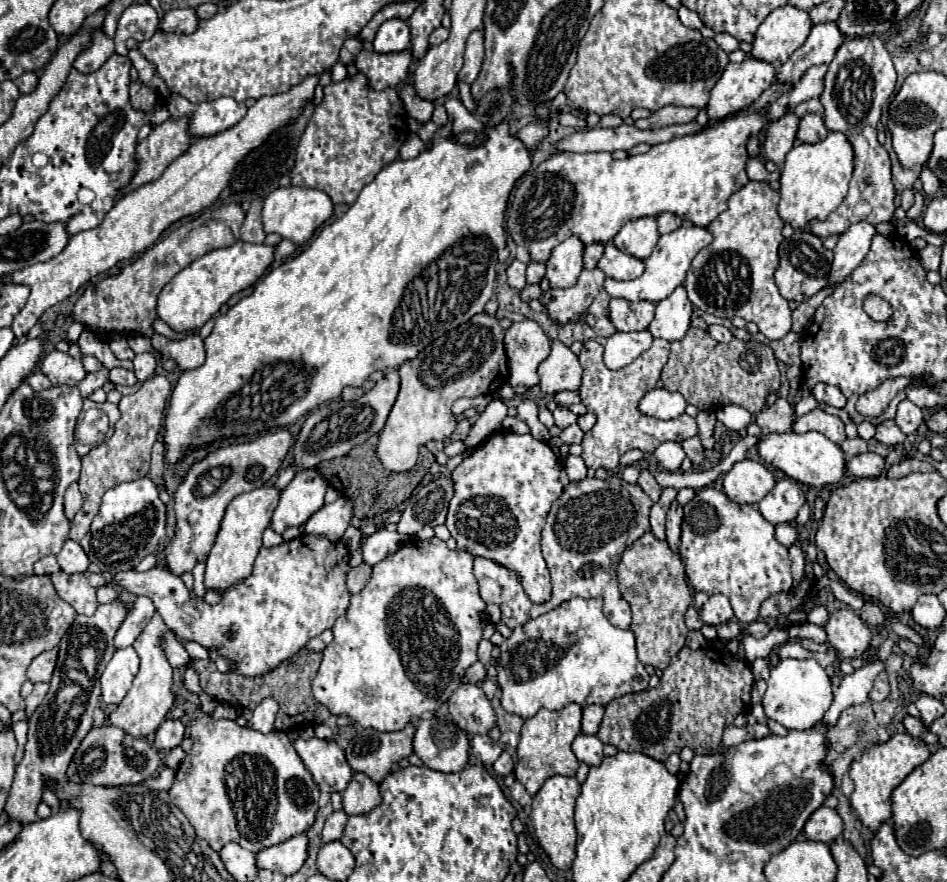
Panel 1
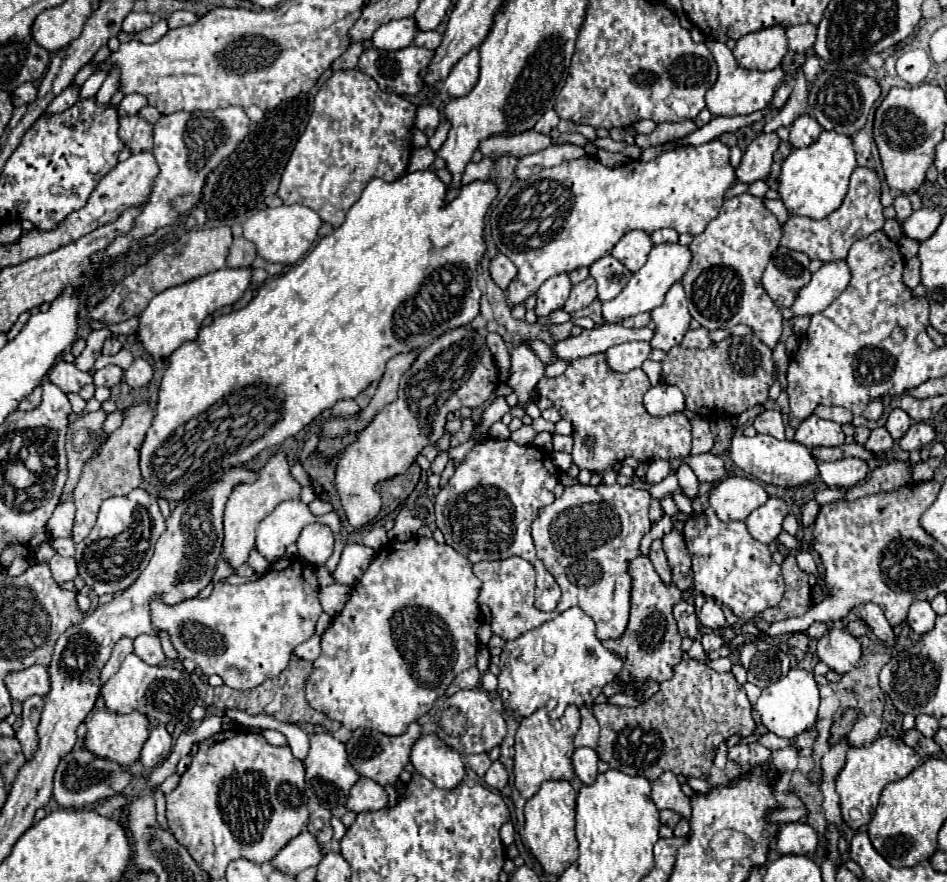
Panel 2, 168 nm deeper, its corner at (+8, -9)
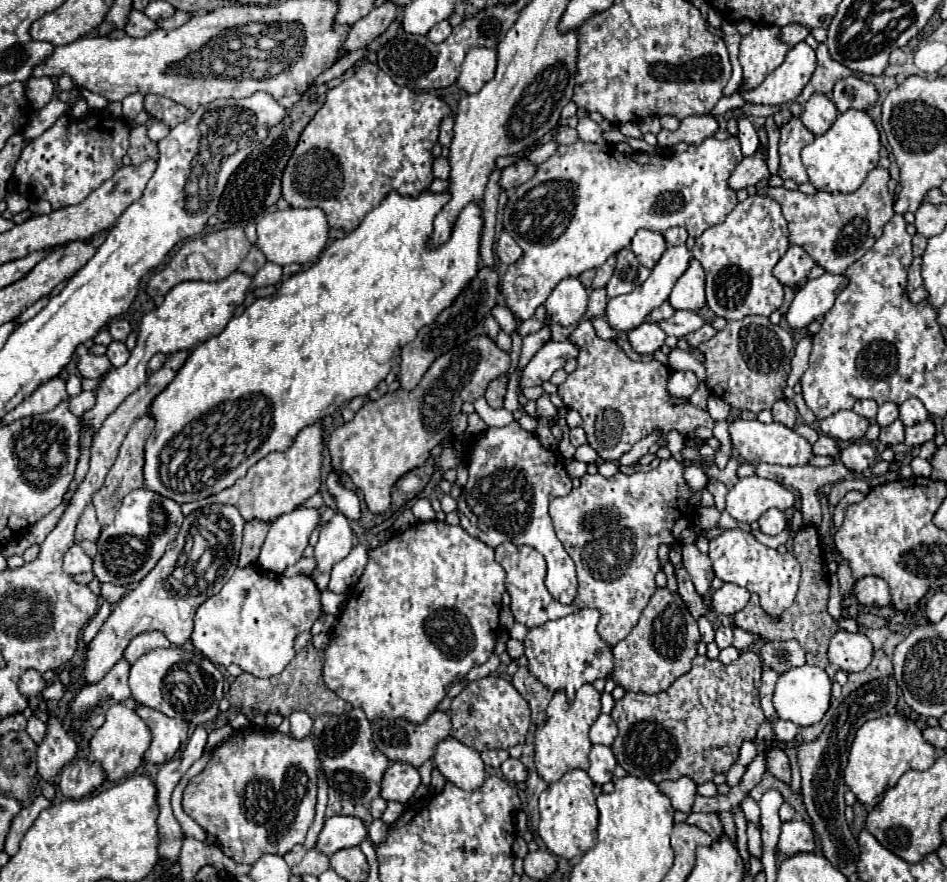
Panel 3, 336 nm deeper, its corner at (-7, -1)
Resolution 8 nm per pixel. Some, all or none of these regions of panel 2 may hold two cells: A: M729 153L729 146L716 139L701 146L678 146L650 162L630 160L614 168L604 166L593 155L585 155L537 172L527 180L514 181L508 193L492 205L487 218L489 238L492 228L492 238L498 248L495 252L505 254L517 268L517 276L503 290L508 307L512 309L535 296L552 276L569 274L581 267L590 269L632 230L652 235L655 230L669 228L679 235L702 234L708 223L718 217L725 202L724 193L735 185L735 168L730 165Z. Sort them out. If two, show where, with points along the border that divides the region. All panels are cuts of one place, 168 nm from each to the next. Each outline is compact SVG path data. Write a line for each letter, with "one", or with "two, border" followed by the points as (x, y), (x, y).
A: one

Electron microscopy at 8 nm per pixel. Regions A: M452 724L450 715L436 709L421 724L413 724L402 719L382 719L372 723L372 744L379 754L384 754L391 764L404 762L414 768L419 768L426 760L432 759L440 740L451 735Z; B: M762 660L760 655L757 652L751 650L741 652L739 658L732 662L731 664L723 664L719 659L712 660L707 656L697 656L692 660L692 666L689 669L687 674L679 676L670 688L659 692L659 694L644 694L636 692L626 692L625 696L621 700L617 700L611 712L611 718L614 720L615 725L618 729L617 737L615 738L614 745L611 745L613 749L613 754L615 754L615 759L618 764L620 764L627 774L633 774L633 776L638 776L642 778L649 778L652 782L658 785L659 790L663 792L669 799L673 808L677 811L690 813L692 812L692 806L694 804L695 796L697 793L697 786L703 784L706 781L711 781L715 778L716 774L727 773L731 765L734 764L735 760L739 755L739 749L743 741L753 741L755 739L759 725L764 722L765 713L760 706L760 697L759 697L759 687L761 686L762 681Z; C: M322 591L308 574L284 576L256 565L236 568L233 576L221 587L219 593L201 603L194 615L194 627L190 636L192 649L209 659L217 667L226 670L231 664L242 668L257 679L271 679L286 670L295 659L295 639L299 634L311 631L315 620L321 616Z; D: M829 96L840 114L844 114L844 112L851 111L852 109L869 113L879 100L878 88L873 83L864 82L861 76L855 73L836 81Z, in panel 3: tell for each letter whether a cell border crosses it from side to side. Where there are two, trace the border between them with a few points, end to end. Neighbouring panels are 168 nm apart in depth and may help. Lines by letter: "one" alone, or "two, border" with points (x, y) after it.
A: one
B: two, border (698, 784), (688, 775), (681, 775), (677, 779), (665, 779), (658, 785)
C: one
D: one

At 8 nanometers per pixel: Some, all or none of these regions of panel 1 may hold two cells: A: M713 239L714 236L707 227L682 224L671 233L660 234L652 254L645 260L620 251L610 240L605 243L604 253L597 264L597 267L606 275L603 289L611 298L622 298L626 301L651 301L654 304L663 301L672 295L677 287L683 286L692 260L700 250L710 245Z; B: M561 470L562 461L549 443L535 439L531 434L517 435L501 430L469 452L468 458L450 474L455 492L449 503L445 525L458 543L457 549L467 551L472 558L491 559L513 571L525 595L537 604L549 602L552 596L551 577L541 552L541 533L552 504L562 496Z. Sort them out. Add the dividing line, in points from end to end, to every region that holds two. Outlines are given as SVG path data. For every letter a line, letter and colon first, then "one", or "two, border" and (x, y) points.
A: two, border (645, 260), (643, 273), (636, 278), (617, 280), (611, 276), (606, 276)
B: one

